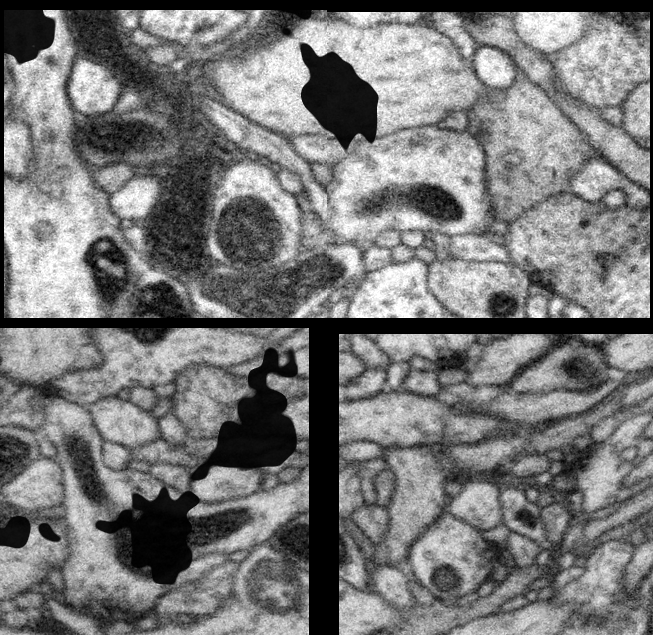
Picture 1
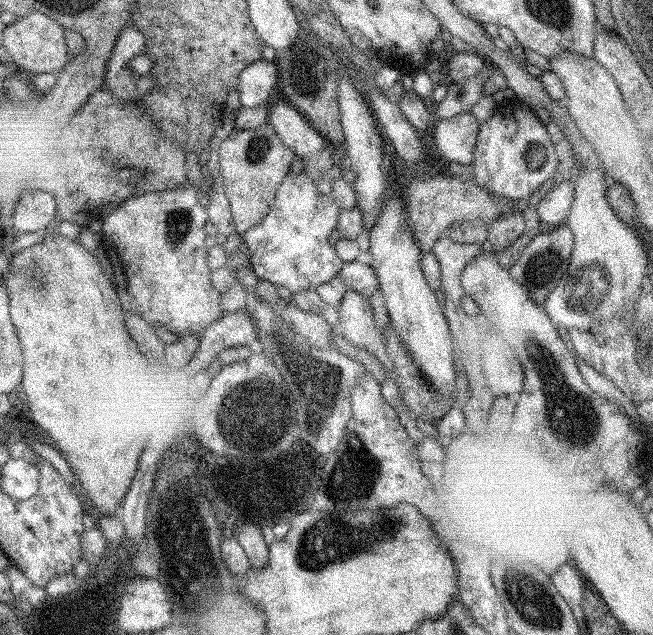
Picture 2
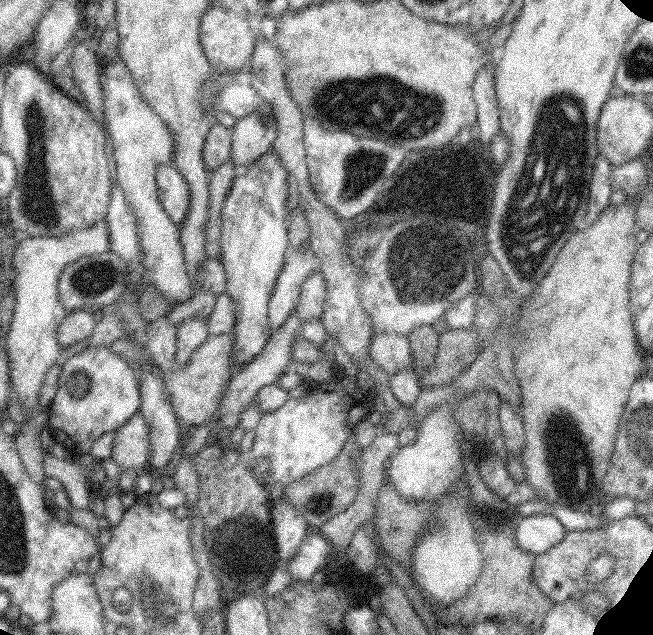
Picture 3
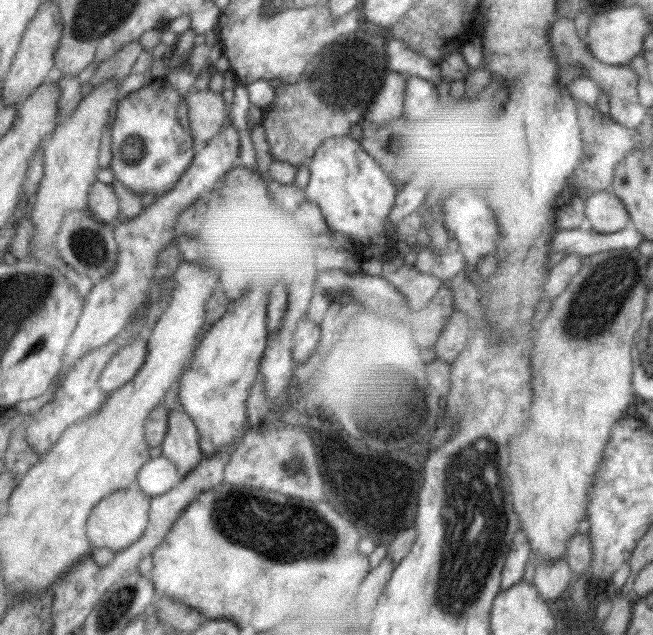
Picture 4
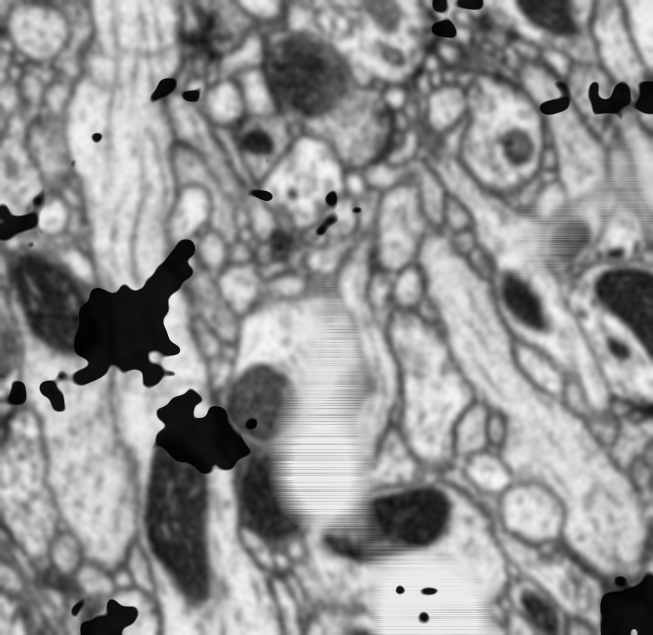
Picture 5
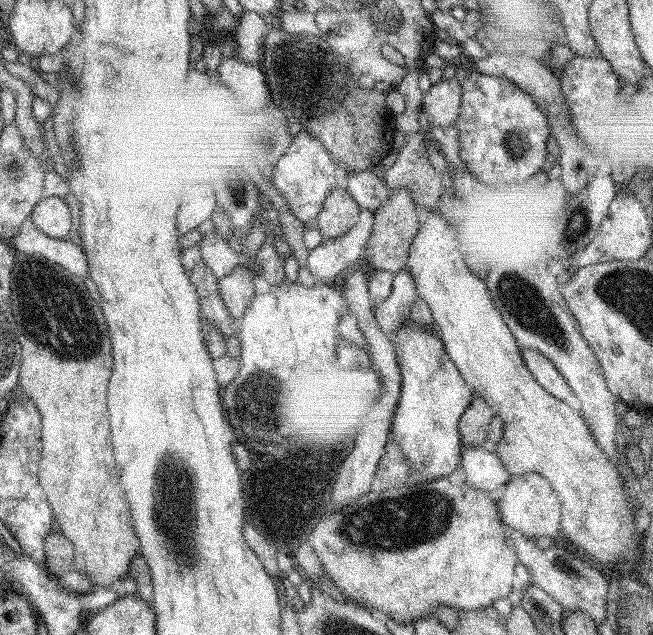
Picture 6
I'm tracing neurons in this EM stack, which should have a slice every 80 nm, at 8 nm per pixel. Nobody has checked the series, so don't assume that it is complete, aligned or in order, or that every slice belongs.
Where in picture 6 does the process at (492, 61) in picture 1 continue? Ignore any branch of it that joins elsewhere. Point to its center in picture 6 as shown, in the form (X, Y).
(52, 216)

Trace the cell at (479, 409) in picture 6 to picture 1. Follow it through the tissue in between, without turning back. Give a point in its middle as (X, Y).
(120, 421)

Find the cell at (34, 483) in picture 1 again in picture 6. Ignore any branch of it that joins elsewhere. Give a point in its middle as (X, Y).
(529, 504)

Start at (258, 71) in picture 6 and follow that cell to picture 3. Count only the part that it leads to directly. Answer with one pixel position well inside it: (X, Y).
(289, 526)

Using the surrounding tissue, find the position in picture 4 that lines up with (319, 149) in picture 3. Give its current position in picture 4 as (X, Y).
(248, 467)

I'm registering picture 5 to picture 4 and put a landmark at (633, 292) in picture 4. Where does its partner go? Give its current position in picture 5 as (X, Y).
(19, 292)

